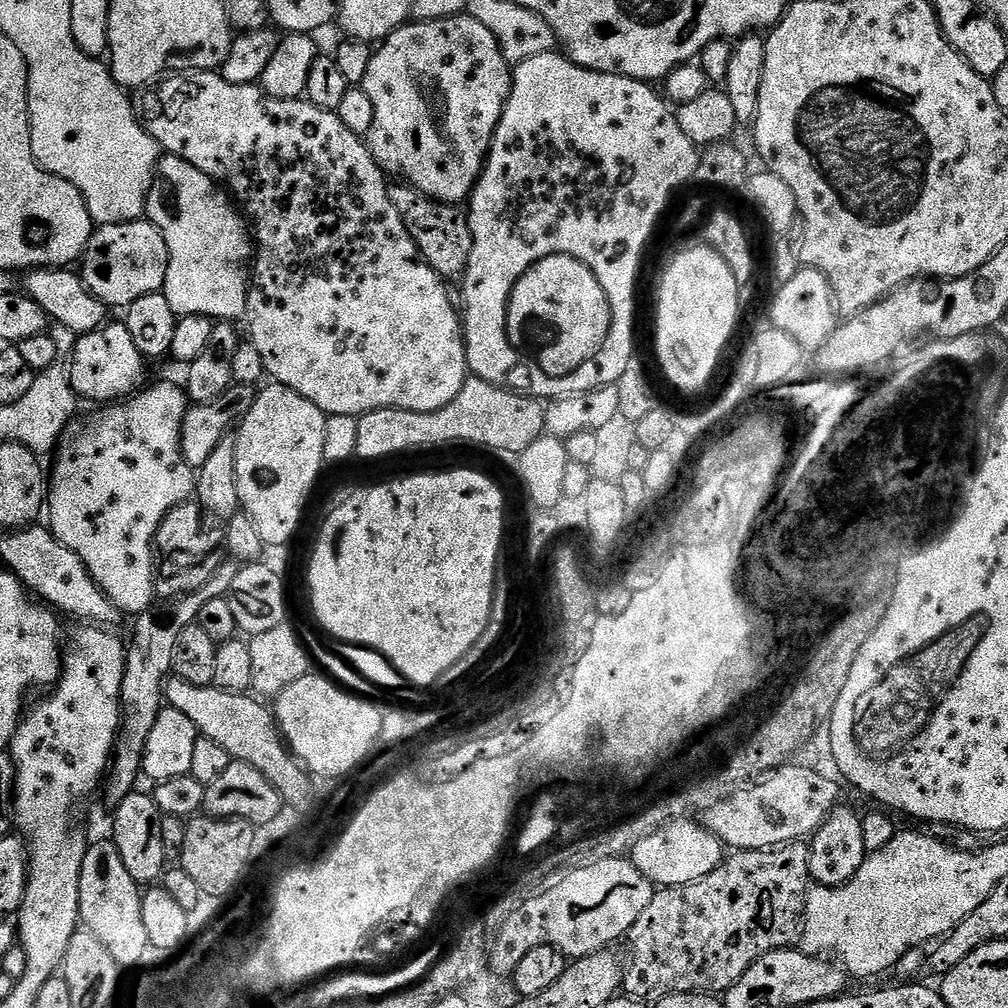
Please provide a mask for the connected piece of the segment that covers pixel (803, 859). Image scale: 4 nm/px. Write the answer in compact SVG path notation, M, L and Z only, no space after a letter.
M797 842L794 844L781 844L778 848L763 848L762 850L750 850L749 852L733 851L717 868L710 870L710 874L706 874L706 878L702 878L698 882L683 884L682 886L660 888L653 891L650 906L646 906L646 910L642 910L642 915L638 917L638 922L634 922L631 932L626 937L628 964L626 960L624 979L622 981L623 995L630 996L633 1000L655 1002L663 1000L665 996L677 996L687 992L701 994L723 994L728 992L730 986L734 986L734 982L738 982L738 978L742 978L742 974L746 974L746 970L750 970L750 966L754 966L754 962L758 957L797 943L804 923L804 907L806 906L809 887L808 844Z

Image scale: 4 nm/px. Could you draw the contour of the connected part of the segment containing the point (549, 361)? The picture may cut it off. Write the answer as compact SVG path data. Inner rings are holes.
M551 255L550 258L544 258L542 262L532 266L518 280L514 289L516 295L512 302L511 334L515 341L525 340L525 337L532 331L532 322L553 329L548 329L553 332L551 344L539 347L536 352L539 363L547 369L549 379L557 380L566 377L582 362L592 360L594 354L601 349L602 342L605 341L606 334L609 333L609 328L612 325L612 311L601 283L584 263L570 258L569 255Z

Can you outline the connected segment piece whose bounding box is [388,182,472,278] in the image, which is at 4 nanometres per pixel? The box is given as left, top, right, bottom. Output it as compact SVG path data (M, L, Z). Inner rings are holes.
M389 183L388 193L390 202L394 202L394 210L398 210L398 218L404 220L406 230L416 239L420 255L430 267L442 278L463 277L464 268L468 265L472 249L472 235L467 215L457 205L431 200L429 196L419 192L411 184Z

